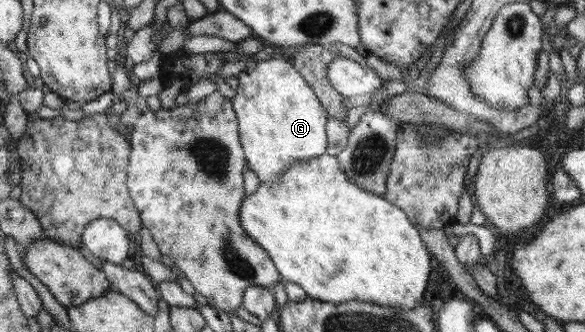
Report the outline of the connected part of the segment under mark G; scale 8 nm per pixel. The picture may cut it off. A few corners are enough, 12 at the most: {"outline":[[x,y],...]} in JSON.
{"outline":[[287,56],[249,61],[231,101],[266,186],[326,153],[329,114]]}

